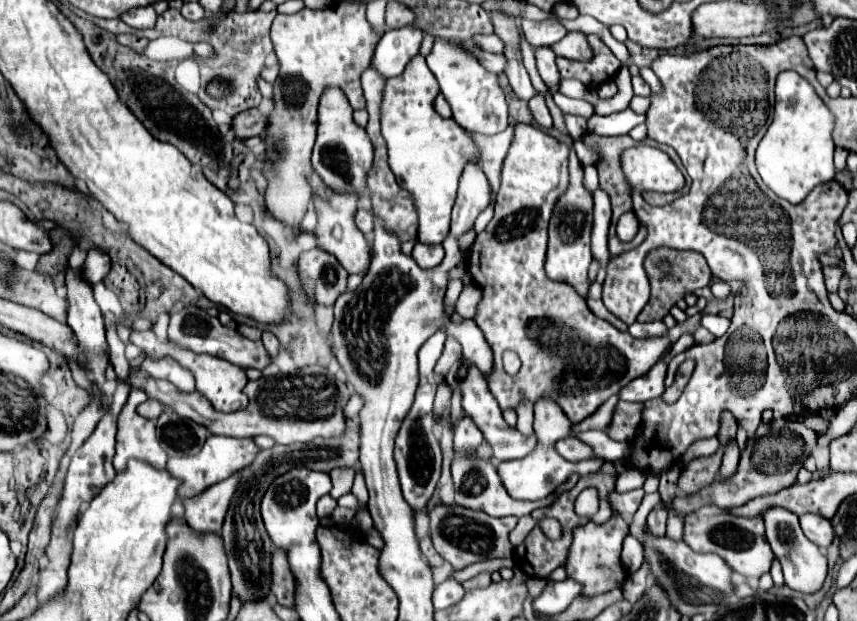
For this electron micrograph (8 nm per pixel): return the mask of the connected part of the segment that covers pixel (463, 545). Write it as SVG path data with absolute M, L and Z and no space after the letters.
M433 506L429 510L431 520L431 536L435 550L453 566L453 570L463 570L473 562L503 558L513 554L513 546L509 542L509 532L515 528L517 518L491 518L481 510L469 510L461 506Z

